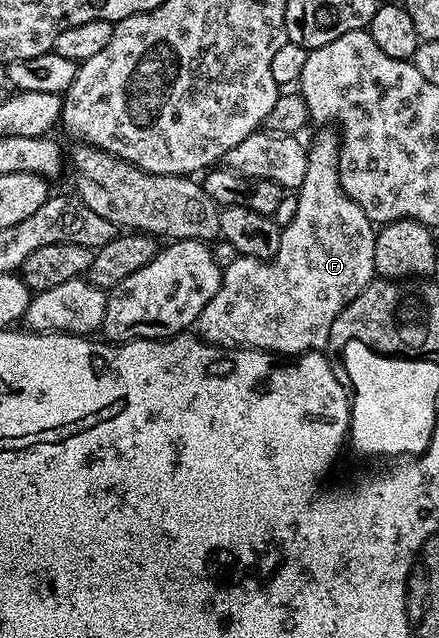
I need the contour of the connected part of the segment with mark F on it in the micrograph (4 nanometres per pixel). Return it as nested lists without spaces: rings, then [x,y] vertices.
[[[330,125],[319,126],[317,130],[318,132],[314,135],[314,144],[309,144],[306,152],[304,181],[296,191],[298,197],[296,217],[292,217],[290,224],[281,228],[282,236],[280,237],[279,252],[267,260],[253,259],[244,255],[239,255],[237,259],[229,260],[222,272],[222,284],[216,293],[216,297],[212,297],[212,301],[208,301],[208,305],[204,305],[204,309],[200,313],[196,324],[197,334],[205,339],[206,342],[213,343],[216,347],[255,347],[258,351],[269,351],[278,357],[297,357],[303,355],[305,351],[322,351],[330,342],[332,321],[336,321],[339,313],[376,277],[374,270],[374,236],[376,227],[364,213],[364,209],[360,209],[360,205],[356,205],[356,201],[349,199],[342,191],[340,177],[338,176],[339,132]]]

